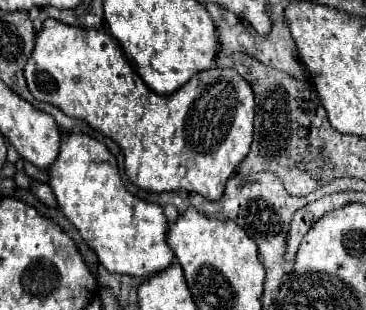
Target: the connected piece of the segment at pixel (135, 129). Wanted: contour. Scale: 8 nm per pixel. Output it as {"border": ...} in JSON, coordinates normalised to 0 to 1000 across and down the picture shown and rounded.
{"border":[[[150,61],[117,74],[96,158],[68,210],[74,281],[101,326],[161,345],[178,371],[238,390],[260,423],[303,442],[342,500],[342,558],[363,597],[396,616],[522,616],[571,648],[604,642],[626,565],[675,506],[691,448],[697,326],[691,287],[648,229],[577,216],[533,235],[467,306],[413,294],[363,229],[320,126],[281,94],[194,87]]]}

